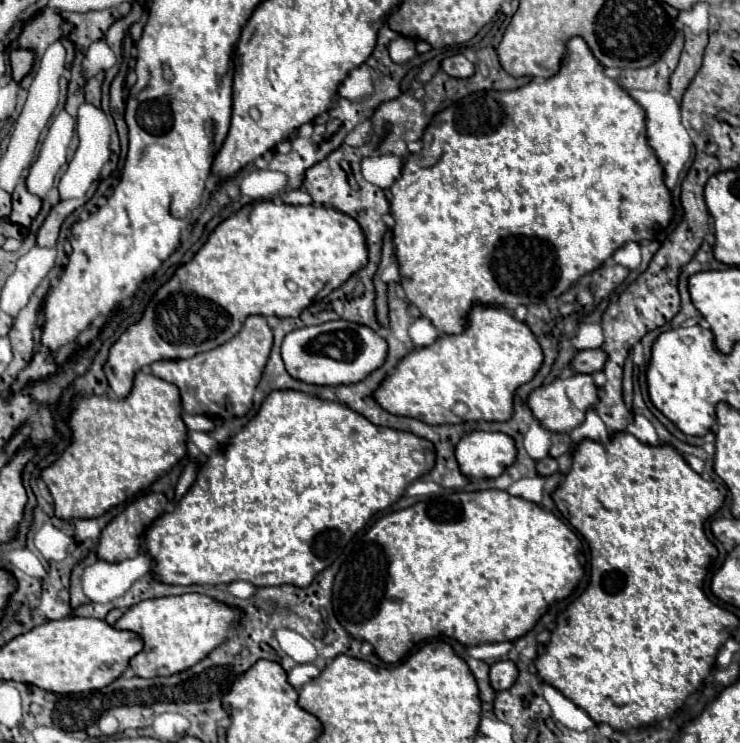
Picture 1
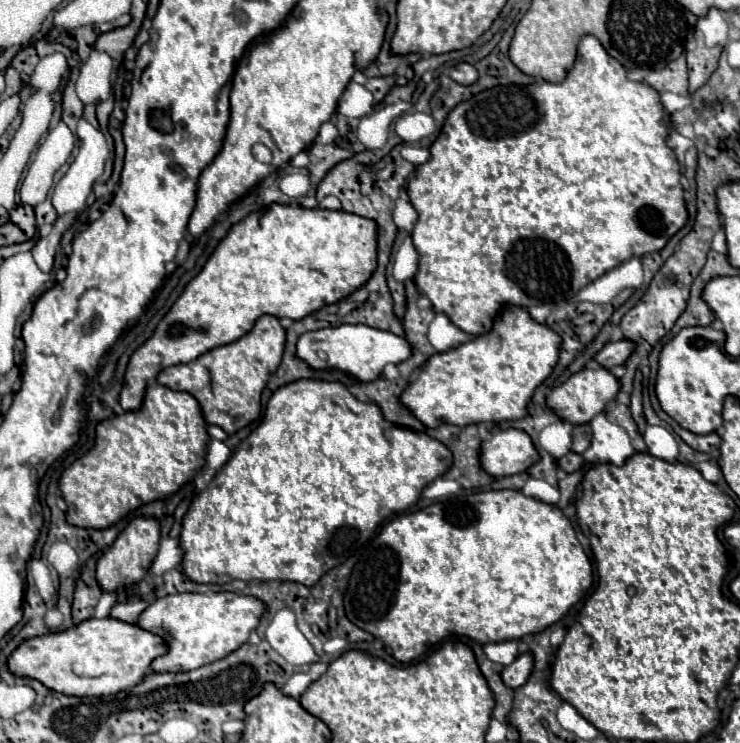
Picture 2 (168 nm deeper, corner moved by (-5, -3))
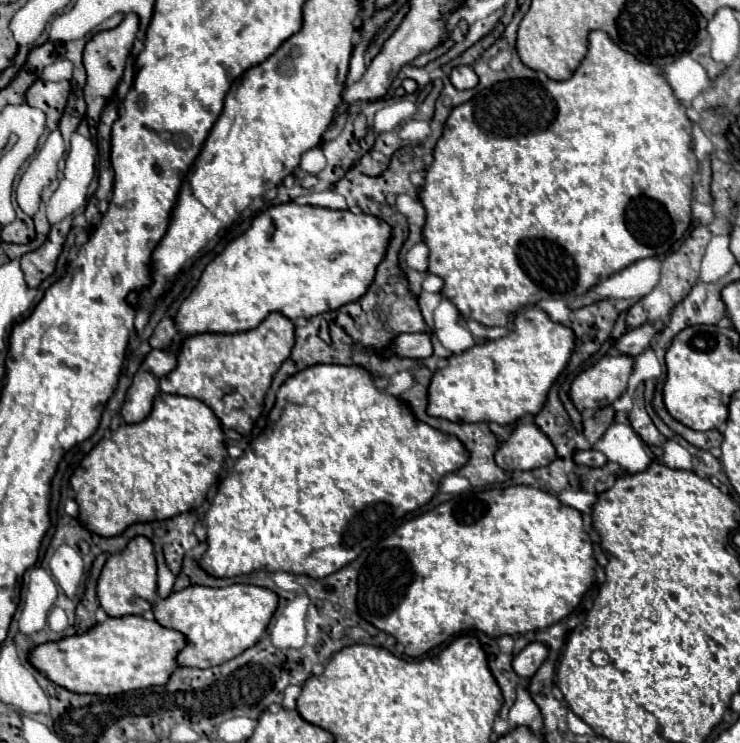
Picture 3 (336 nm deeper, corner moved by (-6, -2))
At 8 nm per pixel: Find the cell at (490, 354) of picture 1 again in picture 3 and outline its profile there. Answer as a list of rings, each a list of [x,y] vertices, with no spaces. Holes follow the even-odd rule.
[[[528,307],[516,317],[514,329],[506,337],[452,355],[448,367],[434,373],[428,387],[428,415],[458,423],[496,421],[508,425],[524,415],[540,413],[552,383],[570,361],[574,341],[570,327],[552,321],[538,307]]]

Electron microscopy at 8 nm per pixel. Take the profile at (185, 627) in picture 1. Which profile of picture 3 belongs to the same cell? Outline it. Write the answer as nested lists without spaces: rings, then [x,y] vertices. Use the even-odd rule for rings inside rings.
[[[236,583],[230,587],[190,585],[154,605],[154,619],[186,635],[186,647],[178,655],[182,667],[214,667],[254,647],[266,631],[278,607],[278,595],[266,587]]]

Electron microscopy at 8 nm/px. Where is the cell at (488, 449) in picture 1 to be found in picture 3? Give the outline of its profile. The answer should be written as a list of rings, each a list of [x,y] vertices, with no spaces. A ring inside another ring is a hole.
[[[524,421],[520,423],[510,439],[502,443],[496,451],[496,463],[502,469],[526,471],[552,463],[556,459],[556,449],[552,441],[540,431],[538,425]]]

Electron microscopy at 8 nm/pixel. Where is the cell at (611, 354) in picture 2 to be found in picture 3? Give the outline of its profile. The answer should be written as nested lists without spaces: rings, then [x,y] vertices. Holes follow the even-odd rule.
[[[644,323],[644,325],[640,325],[640,327],[636,327],[636,329],[630,329],[628,333],[624,333],[624,335],[618,339],[616,349],[620,349],[620,353],[624,353],[624,355],[636,357],[636,355],[640,355],[644,349],[650,347],[650,343],[652,343],[652,339],[656,337],[656,333],[658,333],[656,325]]]

